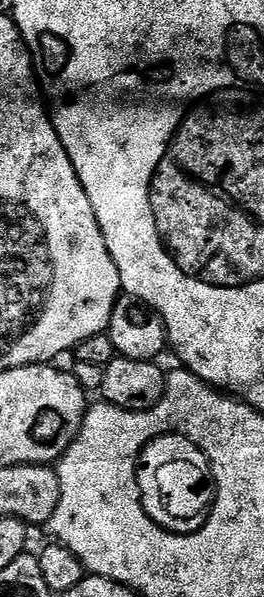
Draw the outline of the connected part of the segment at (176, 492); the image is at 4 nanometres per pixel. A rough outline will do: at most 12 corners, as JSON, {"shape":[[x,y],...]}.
{"shape":[[188,437],[136,462],[142,507],[168,533],[199,533],[216,478]]}

